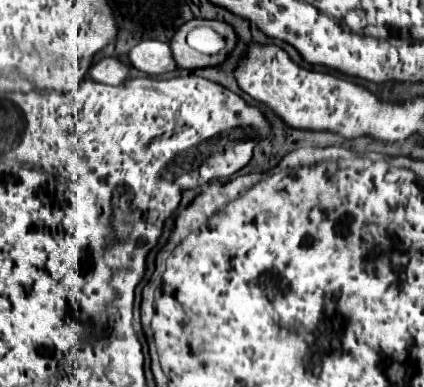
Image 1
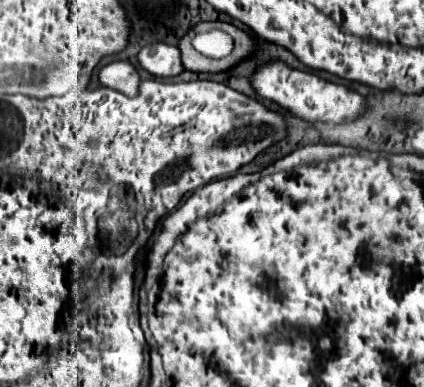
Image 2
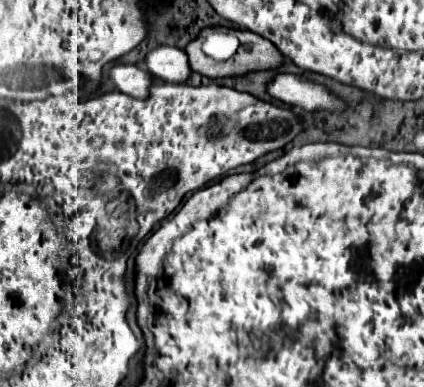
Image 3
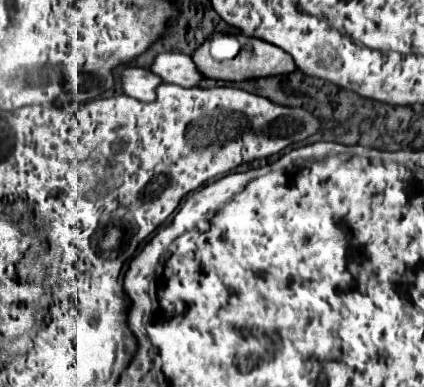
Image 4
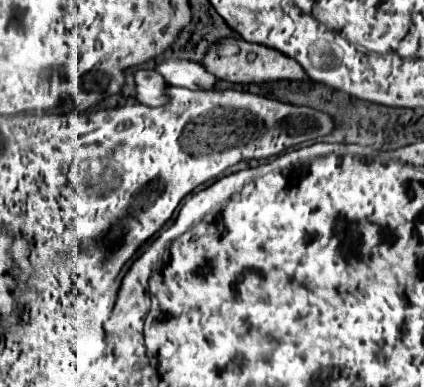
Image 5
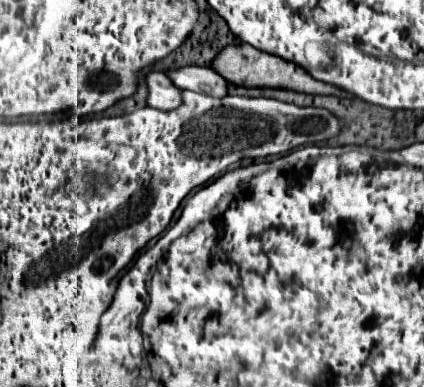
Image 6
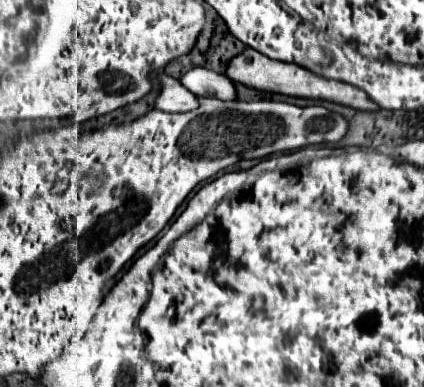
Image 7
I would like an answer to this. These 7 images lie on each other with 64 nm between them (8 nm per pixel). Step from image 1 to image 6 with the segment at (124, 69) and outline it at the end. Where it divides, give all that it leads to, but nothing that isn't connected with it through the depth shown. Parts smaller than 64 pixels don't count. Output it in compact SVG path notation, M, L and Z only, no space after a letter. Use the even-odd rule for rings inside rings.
M150 72L146 74L146 104L160 110L170 110L180 104L180 90L168 80L162 72Z

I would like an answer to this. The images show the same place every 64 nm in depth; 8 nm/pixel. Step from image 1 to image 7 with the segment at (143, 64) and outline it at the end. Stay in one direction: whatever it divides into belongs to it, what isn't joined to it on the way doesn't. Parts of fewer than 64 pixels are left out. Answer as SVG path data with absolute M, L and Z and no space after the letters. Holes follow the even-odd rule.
M192 68L182 78L180 84L184 84L192 94L206 96L206 98L220 98L220 100L234 100L236 90L232 80L228 80L224 74L218 74L208 68Z

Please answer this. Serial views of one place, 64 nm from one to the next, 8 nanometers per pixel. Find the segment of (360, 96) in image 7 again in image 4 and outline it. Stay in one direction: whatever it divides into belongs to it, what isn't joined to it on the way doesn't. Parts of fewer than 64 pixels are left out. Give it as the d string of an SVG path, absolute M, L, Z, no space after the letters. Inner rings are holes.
M238 34L238 40L240 40L240 44L242 44L238 56L234 56L232 60L224 60L224 62L214 60L214 58L210 56L210 52L208 52L208 42L204 42L204 44L192 54L192 60L194 60L196 68L198 68L206 78L232 80L232 82L248 80L248 78L260 78L260 76L288 74L288 72L294 72L294 70L296 70L294 60L292 60L284 50L280 50L278 46L268 44L268 42L260 42L258 38L248 38L246 34Z

